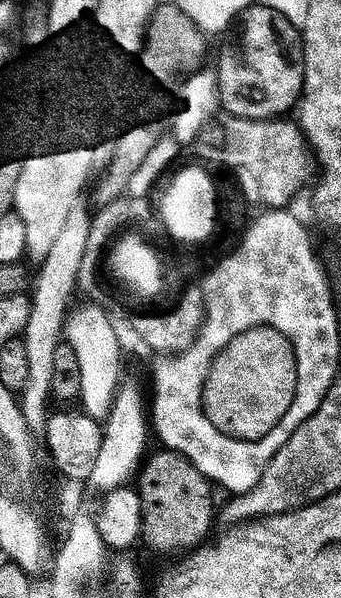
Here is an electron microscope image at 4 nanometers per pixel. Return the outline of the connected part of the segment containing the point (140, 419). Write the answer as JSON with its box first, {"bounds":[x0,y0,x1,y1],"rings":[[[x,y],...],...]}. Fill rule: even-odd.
{"bounds":[89,382,151,493],"rings":[[[128,382],[120,386],[102,435],[104,443],[100,447],[99,459],[95,463],[89,483],[102,493],[108,493],[119,487],[128,486],[136,478],[148,452],[147,443],[151,440],[149,413],[146,398],[144,401],[137,386]]]}

